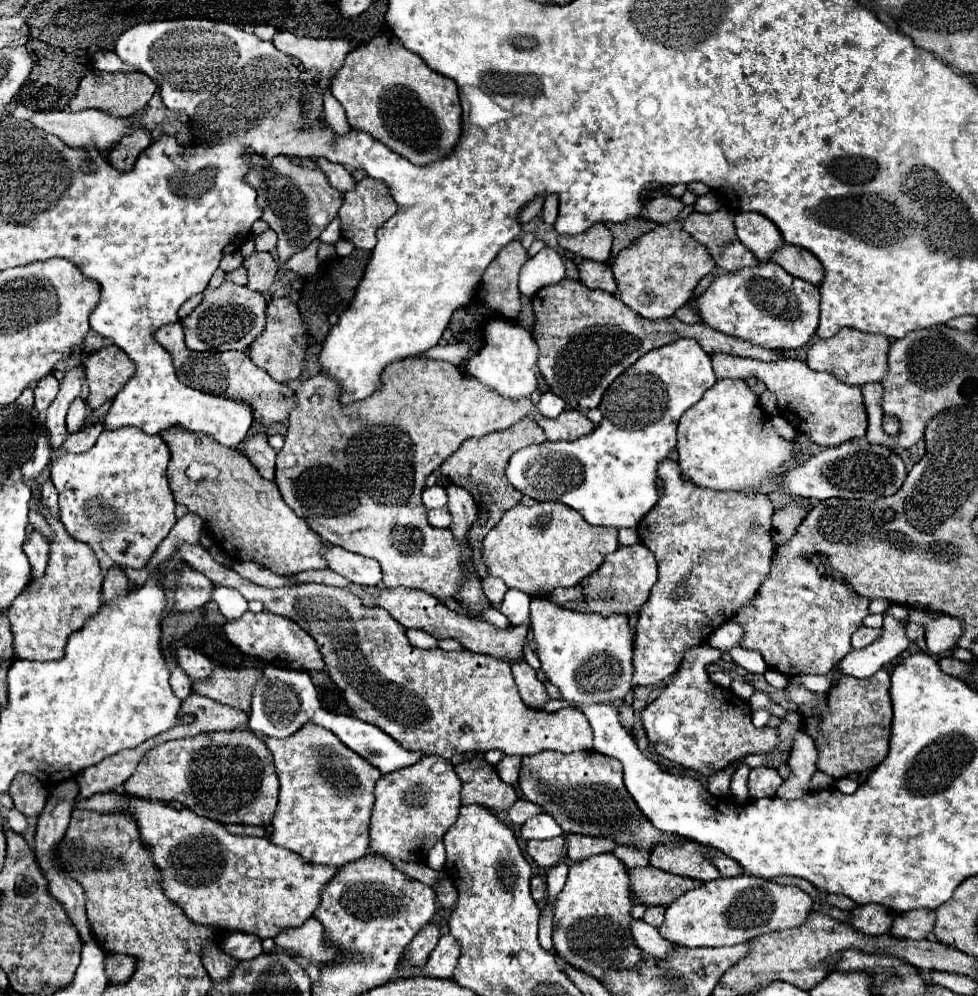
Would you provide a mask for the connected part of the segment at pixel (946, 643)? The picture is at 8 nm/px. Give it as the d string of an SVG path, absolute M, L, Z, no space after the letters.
M910 609L910 623L918 623L926 629L926 647L930 655L942 655L952 651L962 635L962 619L950 615L930 615L920 609Z

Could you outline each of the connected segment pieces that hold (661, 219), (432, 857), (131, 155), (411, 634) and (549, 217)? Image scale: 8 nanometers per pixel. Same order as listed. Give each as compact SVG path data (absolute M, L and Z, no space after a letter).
M662 195L662 197L656 197L646 203L642 217L656 221L656 223L670 223L670 221L678 219L678 215L682 211L684 211L684 205L680 199L676 199L672 195Z
M442 841L434 845L434 849L430 851L428 859L426 859L426 865L432 867L432 869L442 869L444 867L444 859L446 859L446 851L444 851L444 845Z
M136 127L128 133L128 137L122 137L122 141L118 141L118 145L114 149L110 149L108 159L116 169L132 169L136 157L152 143L150 131Z
M420 629L407 630L407 637L410 643L418 649L434 649L436 647L436 639Z
M546 195L542 219L544 219L548 225L554 225L556 217L558 217L558 197L556 197L556 195Z

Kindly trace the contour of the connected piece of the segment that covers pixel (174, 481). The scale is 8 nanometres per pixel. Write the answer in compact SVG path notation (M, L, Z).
M168 429L160 435L170 447L168 479L174 501L204 521L204 529L226 555L238 561L256 561L276 575L328 567L320 553L322 539L282 501L276 483L260 477L248 457L224 449L202 433Z

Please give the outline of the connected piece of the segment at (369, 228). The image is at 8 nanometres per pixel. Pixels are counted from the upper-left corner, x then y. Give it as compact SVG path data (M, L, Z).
M364 177L362 181L356 183L356 187L352 191L348 191L344 195L344 203L342 203L340 211L338 211L342 237L350 239L356 249L372 251L374 245L376 245L376 229L382 227L396 213L396 209L398 209L398 205L390 197L390 189L382 181Z

